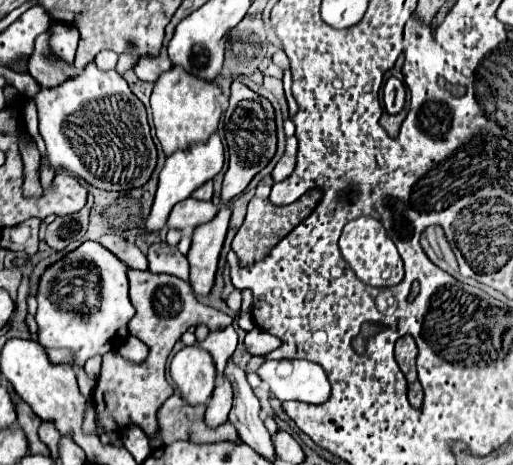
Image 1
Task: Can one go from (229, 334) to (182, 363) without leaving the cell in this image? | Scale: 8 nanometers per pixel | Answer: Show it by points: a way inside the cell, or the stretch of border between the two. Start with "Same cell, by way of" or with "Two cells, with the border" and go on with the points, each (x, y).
Two cells, with the border (201, 344), (203, 348), (206, 348), (208, 350), (208, 353), (210, 353), (212, 359), (214, 360), (214, 365), (218, 379)

